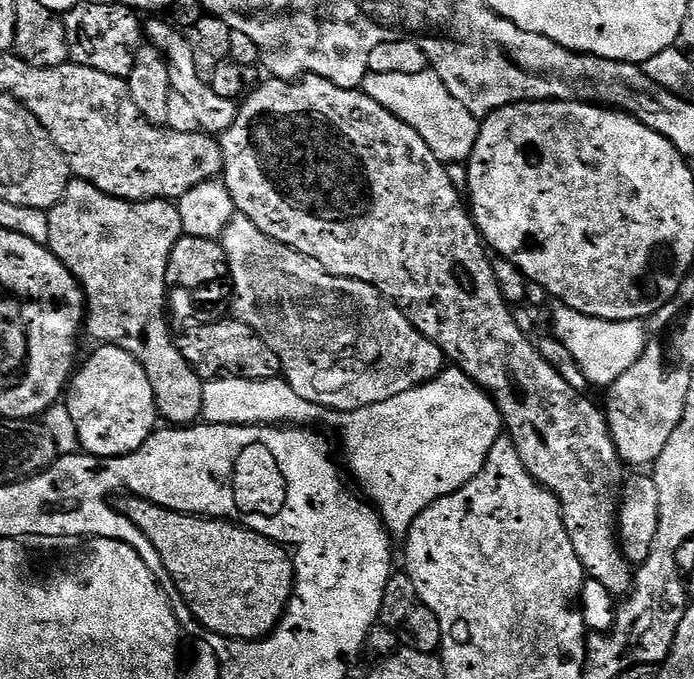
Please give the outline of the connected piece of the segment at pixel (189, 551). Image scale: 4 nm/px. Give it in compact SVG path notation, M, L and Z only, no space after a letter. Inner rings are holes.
M113 493L108 501L114 511L126 517L144 535L147 545L164 562L167 575L176 576L192 608L210 628L226 632L226 637L236 634L236 640L244 636L256 640L263 639L280 623L295 588L295 563L283 545L235 521L170 512L132 493Z

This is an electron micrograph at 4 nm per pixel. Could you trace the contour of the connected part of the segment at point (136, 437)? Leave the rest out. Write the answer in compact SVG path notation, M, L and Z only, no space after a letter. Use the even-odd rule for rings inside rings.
M100 344L88 361L75 369L66 388L68 416L85 453L114 458L129 456L152 437L158 428L154 390L146 370L126 350L113 344Z

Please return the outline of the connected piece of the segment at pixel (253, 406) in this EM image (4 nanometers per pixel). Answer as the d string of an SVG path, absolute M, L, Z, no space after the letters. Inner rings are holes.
M224 376L207 381L202 390L202 420L206 424L247 424L249 426L316 426L322 409L294 394L287 380L243 380Z

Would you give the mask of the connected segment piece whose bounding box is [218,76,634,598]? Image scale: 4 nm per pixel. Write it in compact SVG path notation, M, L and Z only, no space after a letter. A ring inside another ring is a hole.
M301 76L299 80L294 81L268 78L265 81L265 84L258 85L253 92L251 89L243 97L242 103L236 109L234 122L218 136L224 159L222 183L226 186L237 213L250 218L250 222L254 222L254 226L258 226L262 234L282 242L287 248L293 248L295 252L310 258L314 263L321 264L330 274L366 282L377 288L383 296L399 305L408 321L422 335L430 338L430 342L437 344L455 367L466 373L478 388L489 393L492 403L500 412L506 434L514 442L518 456L522 458L522 464L547 492L555 494L556 501L560 504L560 512L564 516L566 534L570 534L570 546L574 546L574 554L584 567L585 577L604 586L613 598L627 596L632 590L634 568L622 554L618 543L618 513L626 479L626 465L620 459L618 450L612 441L612 435L608 429L608 418L604 415L599 403L595 404L589 397L590 395L574 390L574 387L562 378L562 374L550 362L546 362L530 336L518 330L518 325L512 317L513 309L502 298L502 290L498 290L498 282L494 278L492 269L493 257L480 231L476 229L476 221L472 219L471 211L462 199L461 189L460 192L456 189L456 184L452 181L451 174L448 173L451 171L444 161L436 157L434 150L430 150L426 142L422 142L422 134L418 134L418 130L406 126L402 118L390 114L386 106L374 102L374 98L370 98L360 88L334 86L334 82L321 76Z

